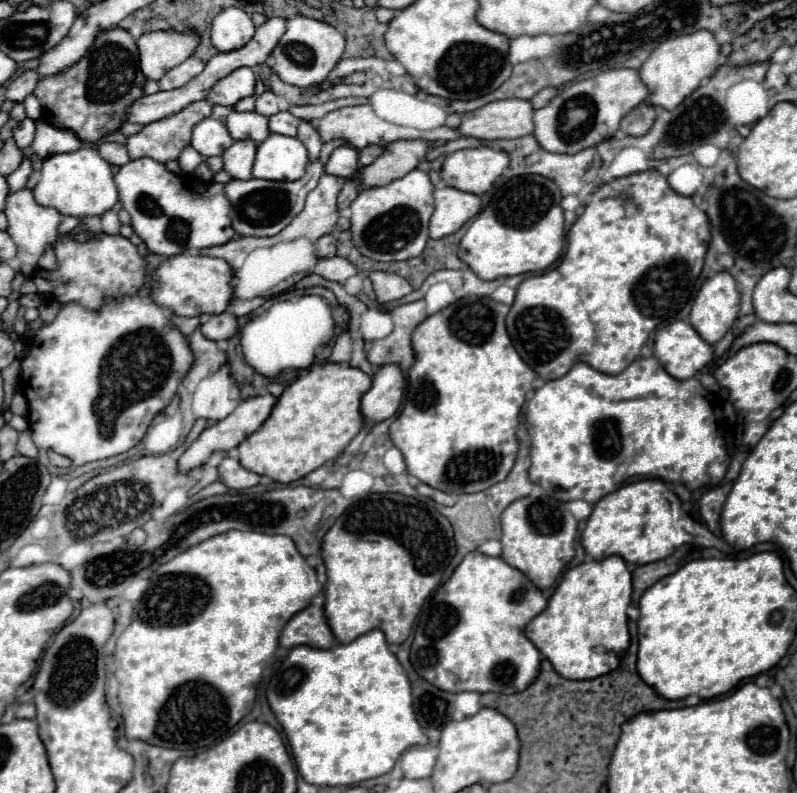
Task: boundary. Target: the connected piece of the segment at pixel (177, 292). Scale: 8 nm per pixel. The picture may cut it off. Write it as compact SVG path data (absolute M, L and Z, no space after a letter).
M177 255L163 261L153 275L153 301L157 305L167 305L175 315L195 317L195 315L217 315L225 313L233 301L233 269L227 261L203 255Z

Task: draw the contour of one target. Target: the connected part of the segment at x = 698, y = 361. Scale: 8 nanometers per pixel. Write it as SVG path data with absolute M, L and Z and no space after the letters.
M675 321L657 331L653 355L671 377L683 381L697 375L711 361L713 347L687 321Z

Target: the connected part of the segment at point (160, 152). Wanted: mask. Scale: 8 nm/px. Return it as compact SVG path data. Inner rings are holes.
M197 101L177 113L173 113L171 117L165 117L165 119L159 119L159 121L153 121L149 125L145 125L139 133L127 137L127 151L129 151L129 157L131 159L139 159L139 157L151 157L159 163L167 163L167 161L173 161L173 159L179 159L181 151L191 143L191 133L193 133L193 127L203 121L205 117L211 117L211 109L213 109L213 103L211 101Z

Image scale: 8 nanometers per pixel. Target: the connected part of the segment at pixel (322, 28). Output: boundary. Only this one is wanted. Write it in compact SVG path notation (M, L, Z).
M295 15L287 19L287 33L281 37L279 45L273 49L269 57L269 67L285 81L297 87L309 87L325 81L329 71L341 59L345 49L345 37L331 25L323 21L315 21L303 15Z

